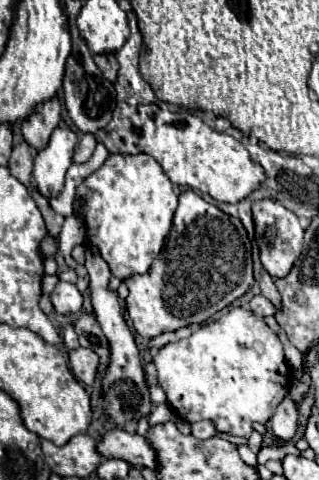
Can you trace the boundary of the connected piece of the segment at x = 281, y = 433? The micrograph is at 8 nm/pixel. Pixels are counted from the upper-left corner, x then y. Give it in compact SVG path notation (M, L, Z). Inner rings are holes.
M283 399L281 405L277 407L275 415L271 417L271 427L277 439L289 441L295 435L297 429L297 407L293 401Z

